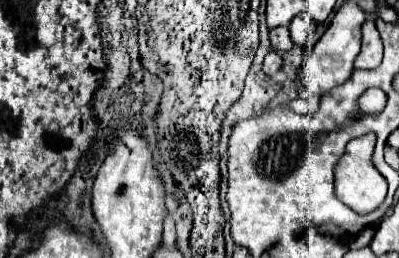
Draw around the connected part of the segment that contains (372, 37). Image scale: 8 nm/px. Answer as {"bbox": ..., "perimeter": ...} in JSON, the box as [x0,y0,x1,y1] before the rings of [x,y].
{"bbox":[355,18,383,70],"perimeter":[[[371,18],[365,20],[361,32],[363,32],[363,44],[361,44],[361,52],[355,60],[355,68],[365,68],[365,70],[377,68],[383,58],[383,42],[375,28],[375,20],[371,20]]]}

